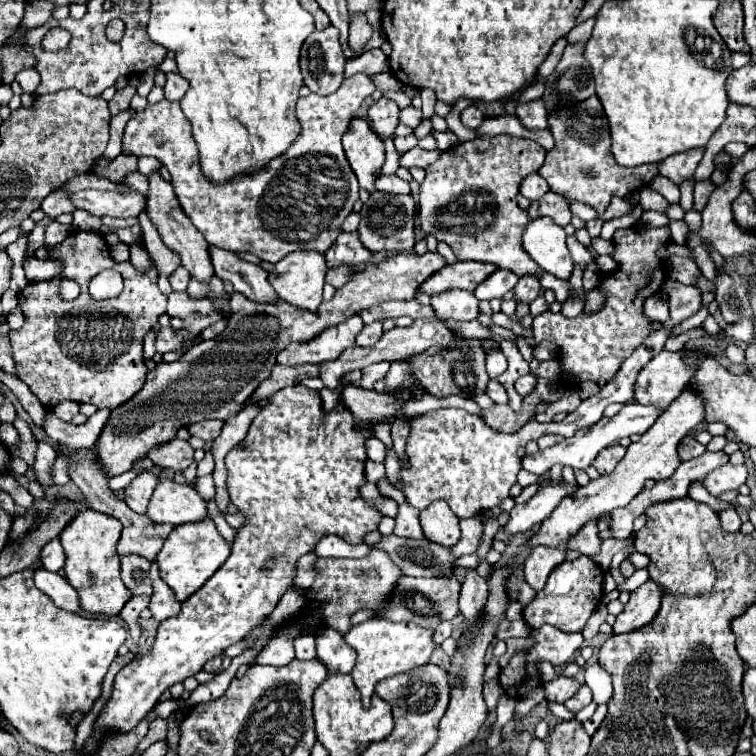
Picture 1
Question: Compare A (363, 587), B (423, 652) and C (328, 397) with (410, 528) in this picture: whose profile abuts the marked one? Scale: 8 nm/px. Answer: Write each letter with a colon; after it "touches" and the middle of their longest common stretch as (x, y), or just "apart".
A: apart
B: apart
C: apart

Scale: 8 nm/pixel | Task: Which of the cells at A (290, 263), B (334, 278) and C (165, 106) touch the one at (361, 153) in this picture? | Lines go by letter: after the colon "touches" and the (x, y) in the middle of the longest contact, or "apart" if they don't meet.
A: apart
B: apart
C: touches (345, 154)

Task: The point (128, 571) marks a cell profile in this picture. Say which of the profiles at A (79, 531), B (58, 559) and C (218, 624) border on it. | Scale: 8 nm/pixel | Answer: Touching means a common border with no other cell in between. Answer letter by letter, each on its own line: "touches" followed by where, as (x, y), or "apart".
A: touches (122, 579)
B: apart
C: apart

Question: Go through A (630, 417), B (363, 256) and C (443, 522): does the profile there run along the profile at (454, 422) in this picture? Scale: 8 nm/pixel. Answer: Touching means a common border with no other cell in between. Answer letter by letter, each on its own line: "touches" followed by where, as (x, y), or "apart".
A: touches (583, 428)
B: apart
C: touches (445, 503)

